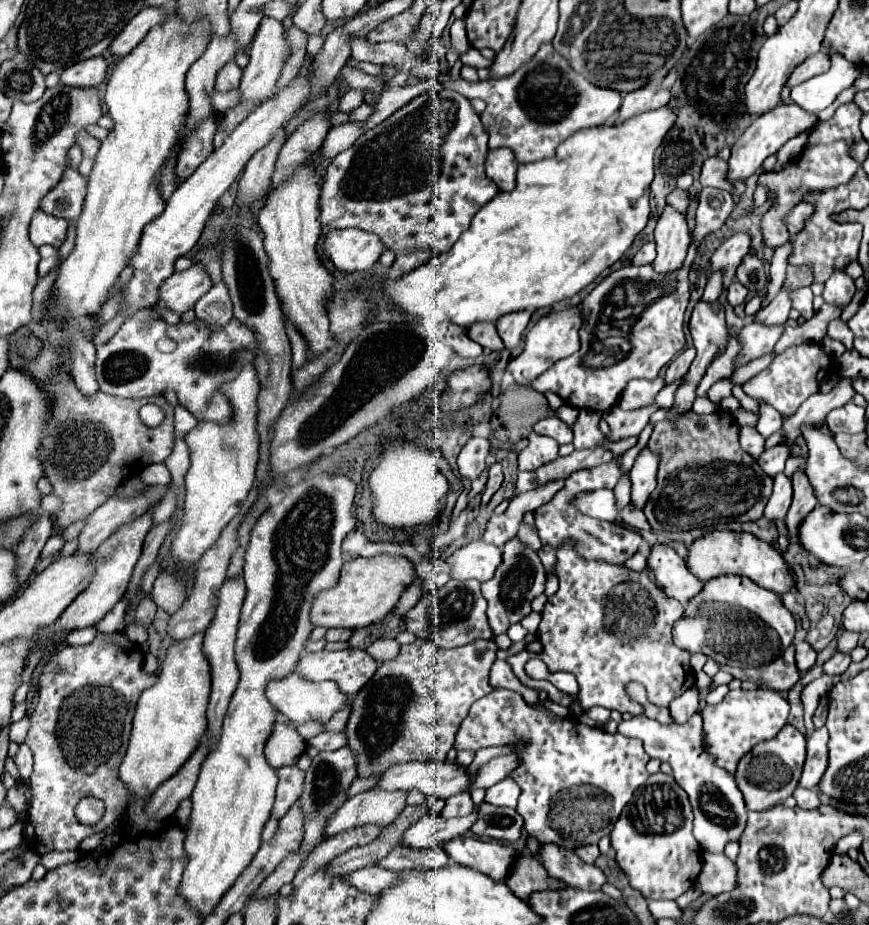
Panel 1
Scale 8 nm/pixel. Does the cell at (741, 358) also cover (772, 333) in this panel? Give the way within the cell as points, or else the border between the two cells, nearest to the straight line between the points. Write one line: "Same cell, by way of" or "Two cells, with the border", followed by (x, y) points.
Same cell, by way of (754, 346)

